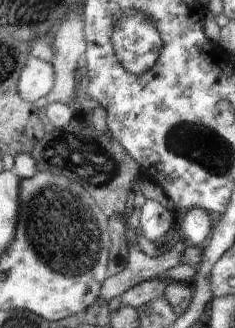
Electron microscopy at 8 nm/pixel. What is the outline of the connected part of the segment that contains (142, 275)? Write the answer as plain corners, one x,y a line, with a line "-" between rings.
179,241
170,252
152,258
145,255
138,244
128,242
126,268
108,277
99,293
99,301
108,304
133,286
162,277
164,272
182,263
181,257
188,246
186,241

